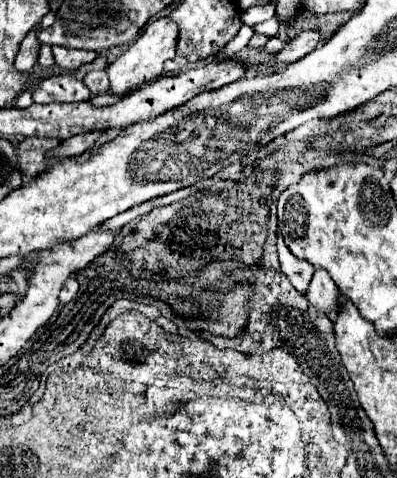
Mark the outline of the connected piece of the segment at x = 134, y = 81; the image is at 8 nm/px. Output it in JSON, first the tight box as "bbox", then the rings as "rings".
{"bbox":[106,16,178,96],"rings":[[[162,16],[162,18],[152,20],[144,28],[140,38],[134,44],[130,44],[128,50],[124,54],[120,54],[116,58],[116,62],[106,66],[106,74],[110,78],[110,94],[122,96],[128,90],[138,88],[140,84],[156,80],[164,70],[164,62],[176,54],[176,38],[178,38],[178,28],[170,22],[170,18]]]}

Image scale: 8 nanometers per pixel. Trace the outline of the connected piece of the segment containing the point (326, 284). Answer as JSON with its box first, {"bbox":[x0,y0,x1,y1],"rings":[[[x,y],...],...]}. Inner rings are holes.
{"bbox":[308,270,340,314],"rings":[[[316,270],[312,276],[312,282],[308,286],[308,300],[312,306],[316,306],[320,312],[326,314],[334,314],[338,308],[338,298],[340,298],[340,290],[338,286],[332,282],[330,274],[326,270]]]}

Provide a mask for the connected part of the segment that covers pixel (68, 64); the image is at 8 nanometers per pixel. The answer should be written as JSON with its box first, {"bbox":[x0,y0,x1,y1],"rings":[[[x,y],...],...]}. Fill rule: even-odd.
{"bbox":[52,46,96,70],"rings":[[[54,46],[52,48],[56,64],[64,70],[78,70],[88,62],[94,62],[96,52],[90,50],[70,50],[70,48],[62,48],[62,46]]]}

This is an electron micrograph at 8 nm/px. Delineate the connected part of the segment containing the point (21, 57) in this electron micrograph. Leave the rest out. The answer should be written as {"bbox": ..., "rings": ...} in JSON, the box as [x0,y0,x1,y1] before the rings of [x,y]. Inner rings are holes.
{"bbox":[14,28,40,74],"rings":[[[38,28],[30,30],[28,36],[26,36],[26,38],[22,40],[22,44],[20,44],[20,52],[18,52],[16,62],[14,62],[14,66],[16,66],[18,72],[26,72],[26,74],[28,74],[28,72],[34,70],[34,66],[36,66],[36,62],[38,62],[40,42],[38,42],[38,38],[36,38],[36,30],[38,30]]]}

